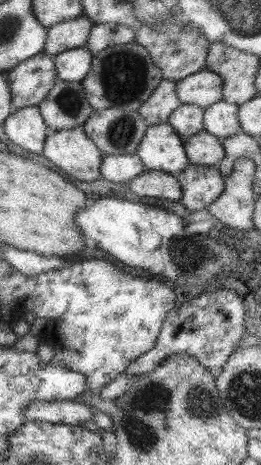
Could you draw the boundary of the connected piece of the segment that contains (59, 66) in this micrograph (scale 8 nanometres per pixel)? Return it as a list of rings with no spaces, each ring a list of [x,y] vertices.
[[[85,46],[58,53],[53,57],[57,79],[68,83],[81,82],[90,69],[93,56]]]

